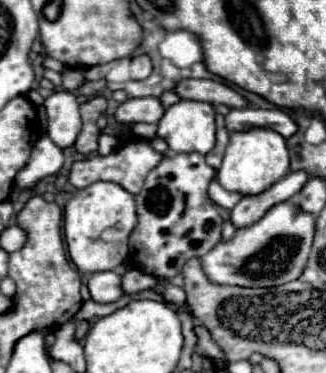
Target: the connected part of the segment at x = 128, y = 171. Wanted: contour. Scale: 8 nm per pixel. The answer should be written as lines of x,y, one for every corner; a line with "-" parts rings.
131,138
129,142
125,142
119,150
115,148
109,156
91,156
87,160
81,160
81,162
75,162
73,168
71,168
71,174
69,174
69,182
75,186
75,188
85,188
93,182
99,182
99,180
109,180
109,182
115,182
119,186
123,186
127,192
131,194
137,194
145,182
145,176
149,174
149,170
153,170
159,160
163,158
163,154
155,152
147,140
141,140
141,138

